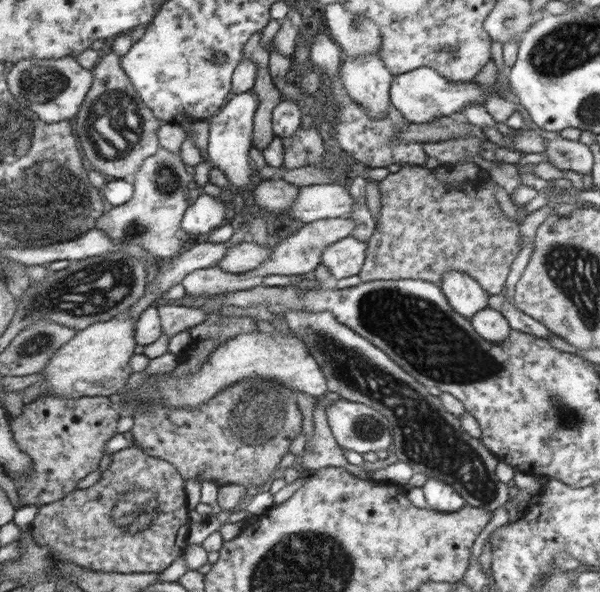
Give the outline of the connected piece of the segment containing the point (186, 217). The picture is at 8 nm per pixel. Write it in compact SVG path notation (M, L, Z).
M192 184L191 190L195 198L182 215L179 233L193 233L202 237L220 226L221 221L226 221L225 202L218 202L213 196L205 194L199 186Z

